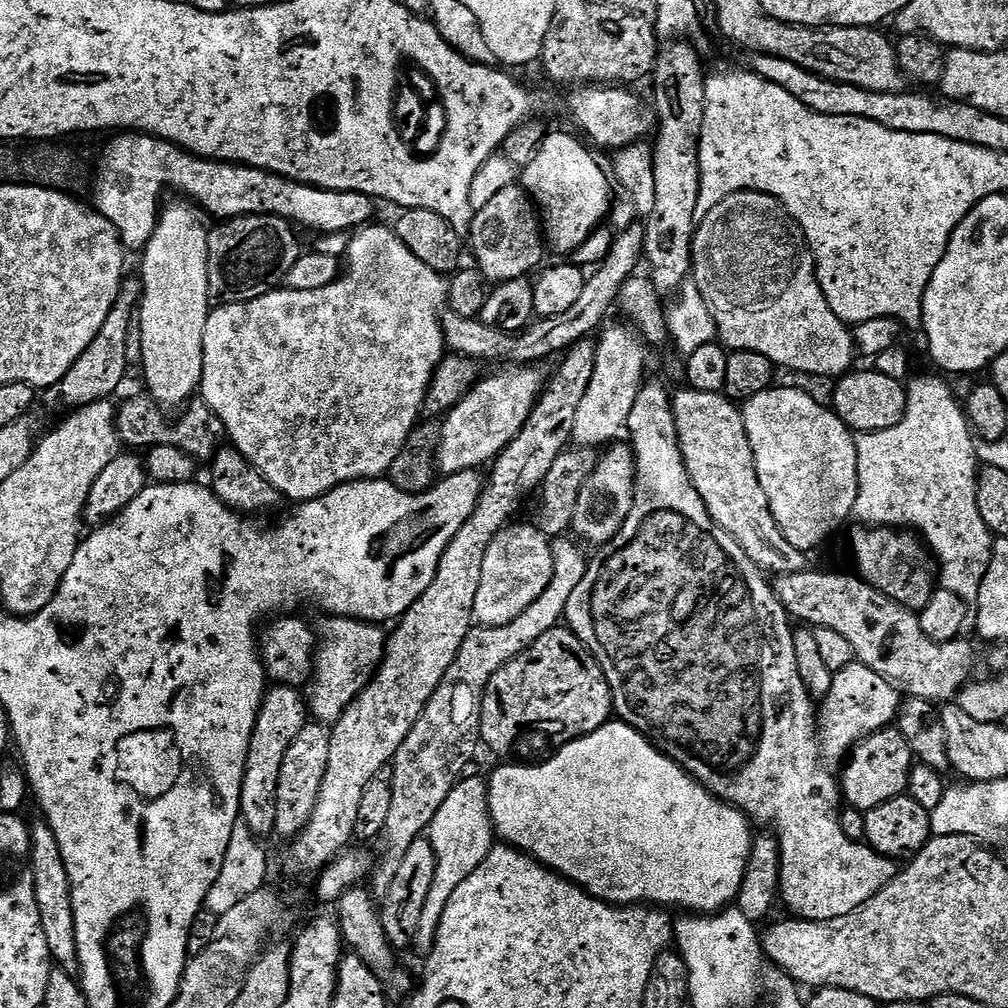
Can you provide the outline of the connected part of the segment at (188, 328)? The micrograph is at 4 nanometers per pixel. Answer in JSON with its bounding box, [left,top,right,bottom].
[138,203,210,409]

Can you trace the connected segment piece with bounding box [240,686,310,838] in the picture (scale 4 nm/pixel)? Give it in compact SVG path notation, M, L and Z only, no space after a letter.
M272 686L264 693L260 702L260 712L252 731L248 746L248 757L240 791L240 814L243 823L248 823L247 831L253 837L272 836L276 830L276 783L286 758L286 750L298 738L298 734L309 723L310 709L305 697L297 689L287 686Z

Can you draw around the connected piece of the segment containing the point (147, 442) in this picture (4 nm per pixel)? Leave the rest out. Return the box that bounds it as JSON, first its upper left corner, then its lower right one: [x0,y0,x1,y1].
[115,399,218,461]

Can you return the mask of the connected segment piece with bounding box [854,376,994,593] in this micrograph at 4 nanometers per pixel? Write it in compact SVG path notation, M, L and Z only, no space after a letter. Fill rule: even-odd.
M928 376L925 380L916 380L907 385L908 405L906 414L898 426L885 432L870 432L855 437L856 457L858 458L858 498L856 499L855 519L860 519L864 526L890 528L893 530L911 530L922 537L923 543L930 549L931 555L944 563L943 587L949 592L963 593L964 587L971 582L972 576L979 577L983 573L994 547L993 533L989 532L986 522L980 517L978 498L976 497L976 481L978 479L978 463L976 464L976 444L973 429L970 427L965 409L952 397L952 392L940 380Z

